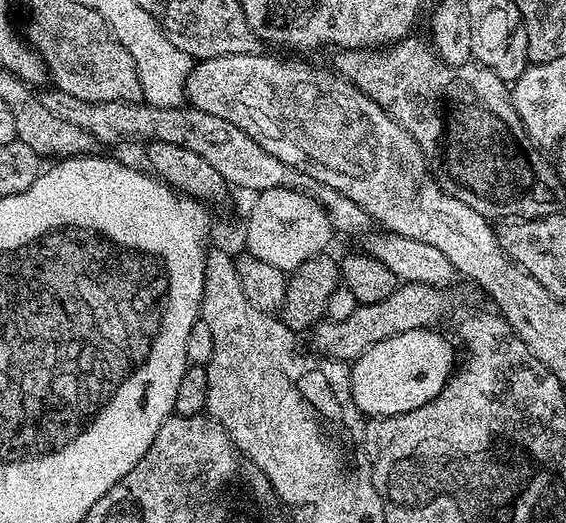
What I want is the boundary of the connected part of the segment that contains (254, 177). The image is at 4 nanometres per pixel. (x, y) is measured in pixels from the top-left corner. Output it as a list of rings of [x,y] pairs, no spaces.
[[[57,89],[41,92],[40,98],[44,109],[52,113],[52,117],[60,117],[60,121],[68,121],[68,125],[76,125],[76,129],[84,129],[96,141],[118,143],[121,139],[142,139],[141,141],[168,141],[168,145],[181,145],[183,149],[192,149],[199,157],[204,157],[220,177],[224,177],[231,188],[243,187],[246,191],[257,193],[264,189],[287,187],[293,191],[305,191],[316,199],[328,213],[330,223],[335,232],[362,237],[371,230],[370,214],[352,197],[344,197],[332,185],[324,185],[308,173],[300,173],[294,167],[284,165],[272,153],[260,149],[248,133],[236,129],[232,121],[224,121],[224,117],[212,117],[212,113],[204,113],[200,109],[183,105],[180,107],[151,107],[149,103],[89,103],[80,101],[80,97],[72,97],[72,93],[64,93]]]

